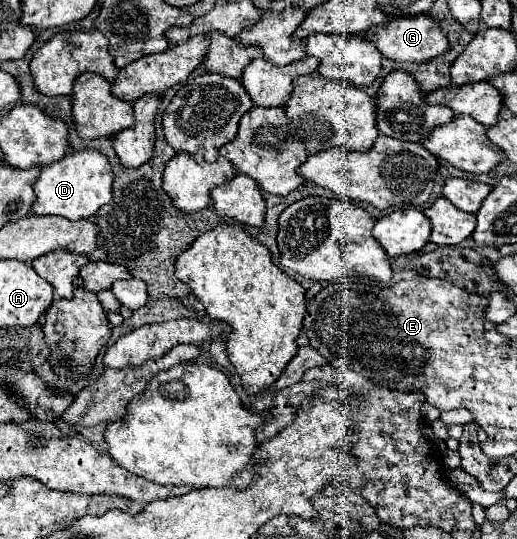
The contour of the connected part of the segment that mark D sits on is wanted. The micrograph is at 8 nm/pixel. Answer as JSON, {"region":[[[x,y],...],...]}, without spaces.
{"region":[[[72,151],[64,159],[40,167],[34,191],[36,201],[32,205],[32,215],[58,215],[70,221],[90,219],[112,199],[112,167],[100,151]]]}

